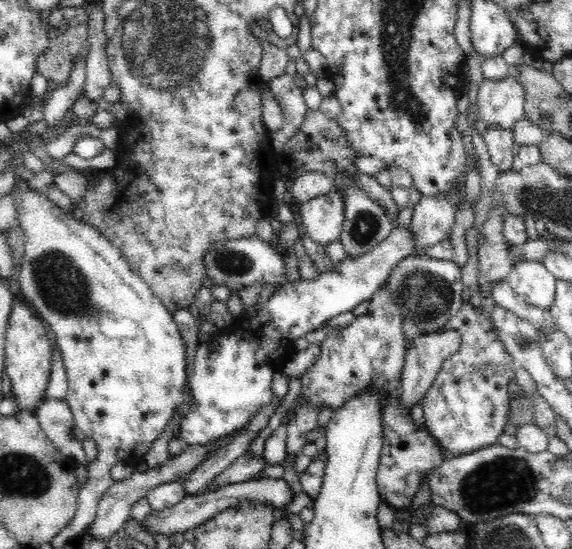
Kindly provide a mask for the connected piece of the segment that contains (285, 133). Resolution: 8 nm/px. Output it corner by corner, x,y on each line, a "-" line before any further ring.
288,73
272,78
268,84
284,118
280,129
268,133
270,146
279,155
286,141
304,124
309,108
302,89

